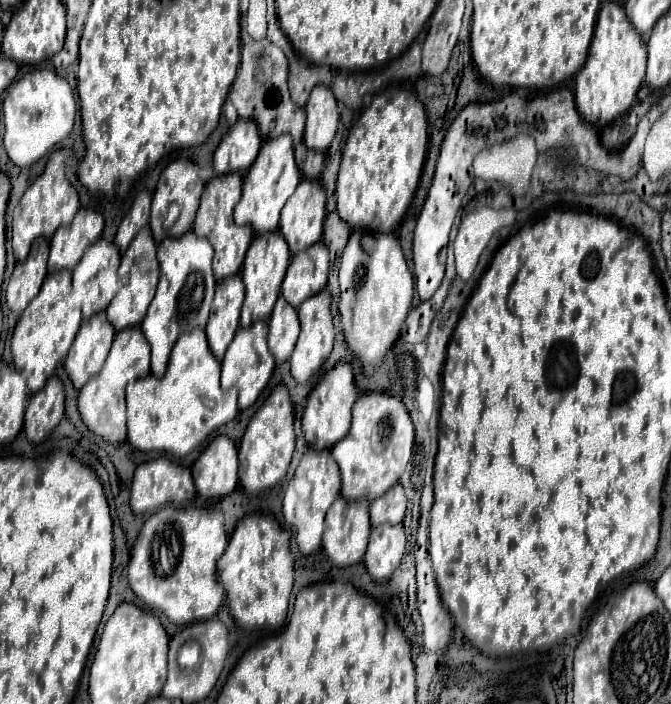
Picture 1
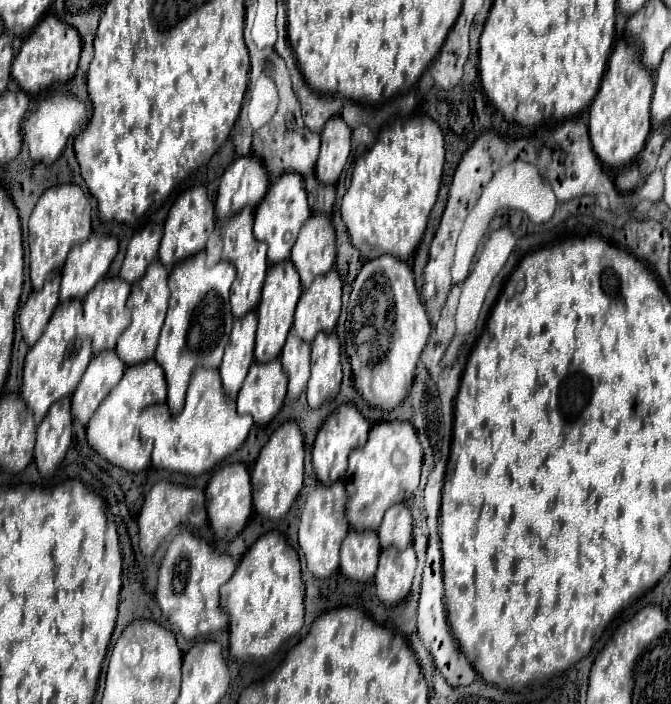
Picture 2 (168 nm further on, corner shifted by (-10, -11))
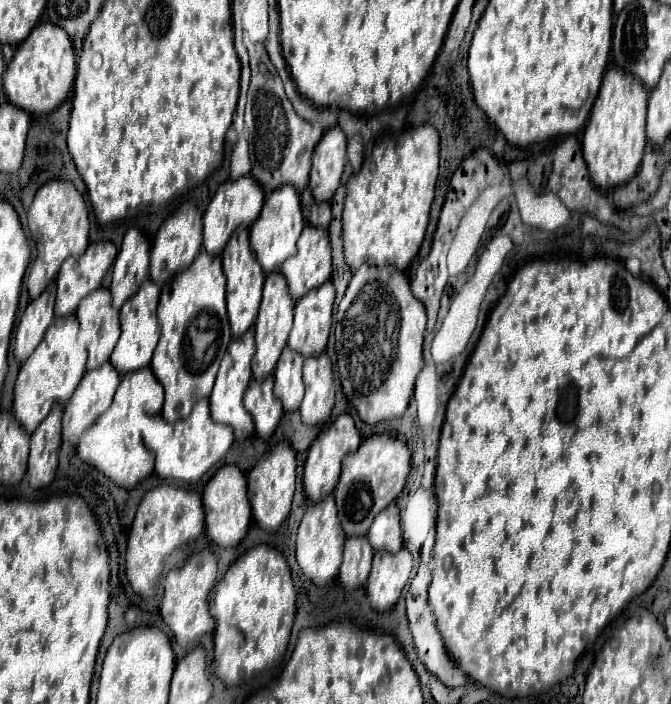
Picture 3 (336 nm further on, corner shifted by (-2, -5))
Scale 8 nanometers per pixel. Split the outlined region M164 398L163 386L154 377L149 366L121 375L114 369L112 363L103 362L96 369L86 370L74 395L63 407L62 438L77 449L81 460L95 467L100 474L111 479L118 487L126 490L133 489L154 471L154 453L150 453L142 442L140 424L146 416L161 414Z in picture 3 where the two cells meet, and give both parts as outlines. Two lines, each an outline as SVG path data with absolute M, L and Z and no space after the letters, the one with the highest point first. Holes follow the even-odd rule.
M109 361L103 362L98 368L86 370L82 380L76 387L74 395L70 397L63 407L64 422L62 422L62 438L66 440L72 447L77 447L82 433L87 430L87 427L93 425L97 418L101 417L102 413L106 412L112 402L115 390L118 389L121 374L114 369L114 366Z
M149 366L121 375L109 408L82 433L76 447L79 458L118 487L126 490L136 487L154 471L154 453L142 442L140 424L146 416L161 414L164 398L163 386Z

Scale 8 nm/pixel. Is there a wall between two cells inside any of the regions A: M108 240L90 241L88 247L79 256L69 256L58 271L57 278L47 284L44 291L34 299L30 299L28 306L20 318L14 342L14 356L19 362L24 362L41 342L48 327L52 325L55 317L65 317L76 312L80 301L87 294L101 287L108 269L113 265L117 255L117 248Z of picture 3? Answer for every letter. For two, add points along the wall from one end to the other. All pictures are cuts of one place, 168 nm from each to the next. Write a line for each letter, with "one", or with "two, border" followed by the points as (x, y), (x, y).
A: two, border (54, 280), (56, 292), (53, 314), (55, 316)

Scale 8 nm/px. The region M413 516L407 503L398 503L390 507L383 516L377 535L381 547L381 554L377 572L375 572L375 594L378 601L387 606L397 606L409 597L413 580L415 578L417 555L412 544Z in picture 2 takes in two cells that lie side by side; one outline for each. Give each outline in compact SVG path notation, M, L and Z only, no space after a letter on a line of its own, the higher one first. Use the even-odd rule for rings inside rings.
M407 503L390 507L383 516L377 535L381 549L396 548L399 551L412 544L413 516Z
M393 547L381 549L377 572L375 572L375 594L378 601L387 606L397 606L409 597L415 578L417 555L414 548L399 551Z

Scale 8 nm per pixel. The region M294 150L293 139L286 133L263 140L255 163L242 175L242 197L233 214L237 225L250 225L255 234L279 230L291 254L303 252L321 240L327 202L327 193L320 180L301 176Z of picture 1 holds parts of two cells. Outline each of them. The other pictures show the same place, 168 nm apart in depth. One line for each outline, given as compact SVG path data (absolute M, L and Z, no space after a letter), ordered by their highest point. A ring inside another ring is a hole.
M286 133L263 140L255 163L252 163L251 168L242 175L242 197L233 214L237 225L250 225L255 234L273 233L278 230L281 211L301 179L294 150L293 139Z
M301 176L300 182L290 199L286 201L279 219L278 230L284 236L291 254L303 252L323 237L323 223L326 218L327 193L319 179Z

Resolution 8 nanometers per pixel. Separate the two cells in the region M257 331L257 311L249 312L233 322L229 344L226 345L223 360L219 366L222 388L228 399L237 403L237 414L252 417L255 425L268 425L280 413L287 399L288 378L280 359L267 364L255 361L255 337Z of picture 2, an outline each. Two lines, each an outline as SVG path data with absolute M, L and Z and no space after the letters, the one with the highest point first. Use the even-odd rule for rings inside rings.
M257 311L249 312L233 322L229 344L219 366L222 388L228 399L233 401L237 400L247 373L255 362L256 331Z
M280 359L267 364L253 362L235 400L237 414L252 417L255 425L268 425L287 399L287 384Z

